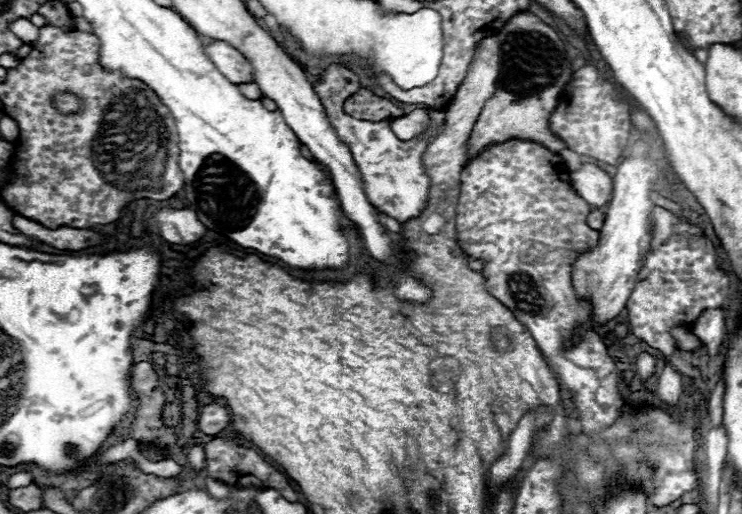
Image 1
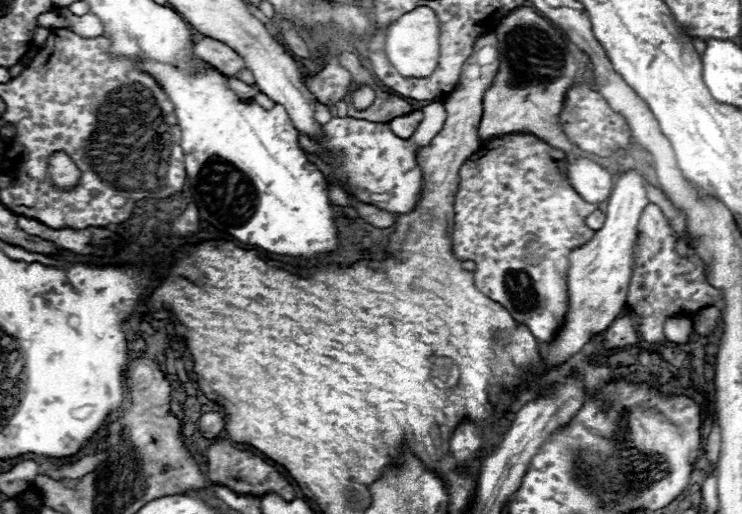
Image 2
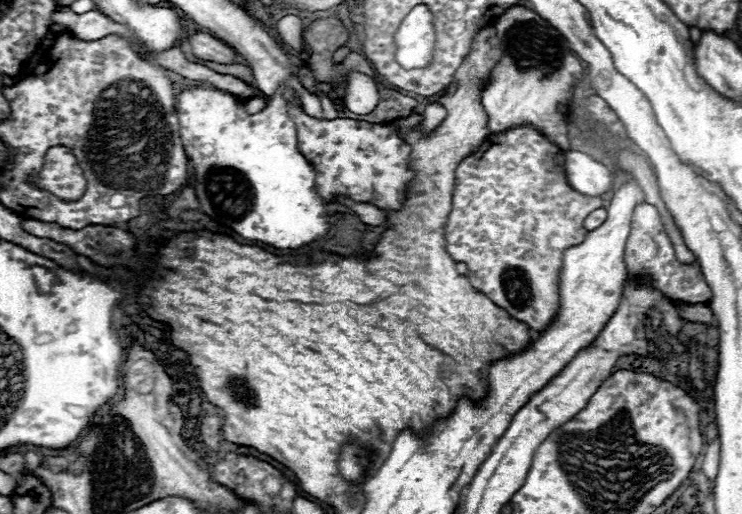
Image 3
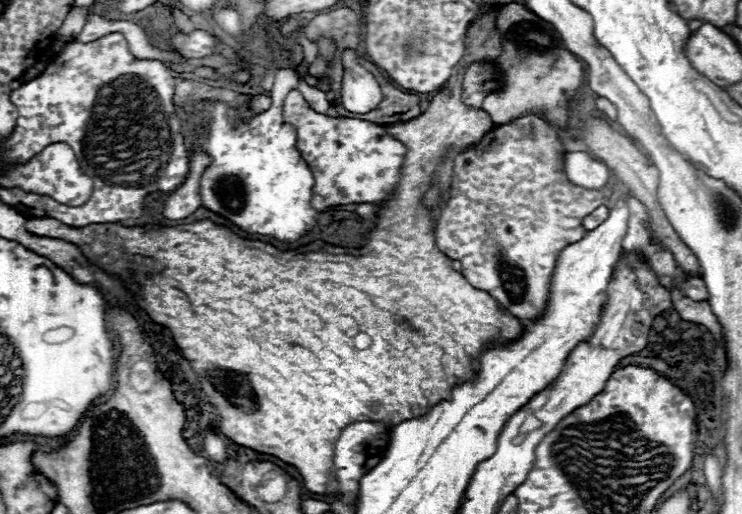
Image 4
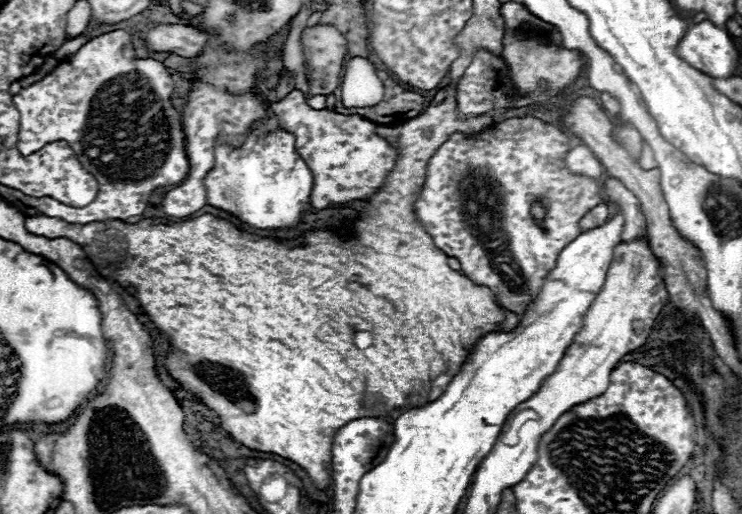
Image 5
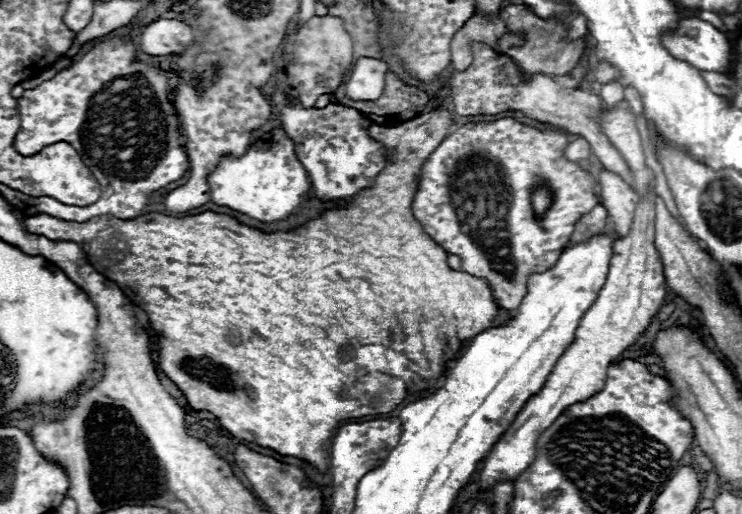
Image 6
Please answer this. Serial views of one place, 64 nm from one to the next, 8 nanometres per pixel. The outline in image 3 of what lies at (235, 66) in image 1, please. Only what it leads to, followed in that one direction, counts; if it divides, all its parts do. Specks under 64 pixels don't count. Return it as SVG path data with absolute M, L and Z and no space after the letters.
M196 32L190 38L190 46L196 58L218 62L218 64L234 64L236 54L232 52L232 48L206 32Z

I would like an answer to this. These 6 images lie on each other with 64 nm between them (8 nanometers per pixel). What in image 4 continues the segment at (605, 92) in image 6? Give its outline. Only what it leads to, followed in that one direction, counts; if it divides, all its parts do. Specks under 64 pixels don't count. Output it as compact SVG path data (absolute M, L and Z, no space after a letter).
M598 98L596 100L596 108L608 118L608 120L616 120L616 108L614 108L614 104L610 104L610 100L606 100L606 98Z

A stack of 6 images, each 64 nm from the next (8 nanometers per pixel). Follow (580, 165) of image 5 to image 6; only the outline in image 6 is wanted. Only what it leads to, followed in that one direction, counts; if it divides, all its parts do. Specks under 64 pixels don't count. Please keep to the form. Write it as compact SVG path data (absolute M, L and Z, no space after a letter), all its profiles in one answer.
M576 138L574 142L570 142L570 144L566 146L566 158L572 160L572 162L578 162L578 160L590 158L590 156L592 156L592 150L590 150L588 142L582 140L582 138Z

